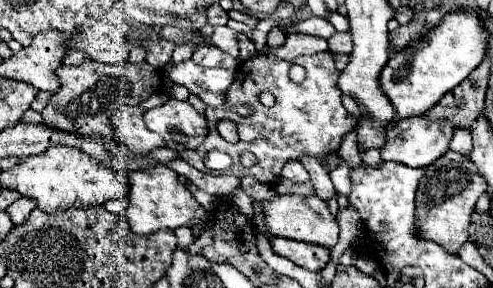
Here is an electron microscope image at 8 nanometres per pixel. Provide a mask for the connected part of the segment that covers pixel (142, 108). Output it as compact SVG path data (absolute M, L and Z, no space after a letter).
M155 94L138 106L121 106L113 117L117 139L125 143L133 153L151 153L153 149L165 147L165 141L161 141L157 133L145 127L143 113L163 104L166 100L165 96Z

